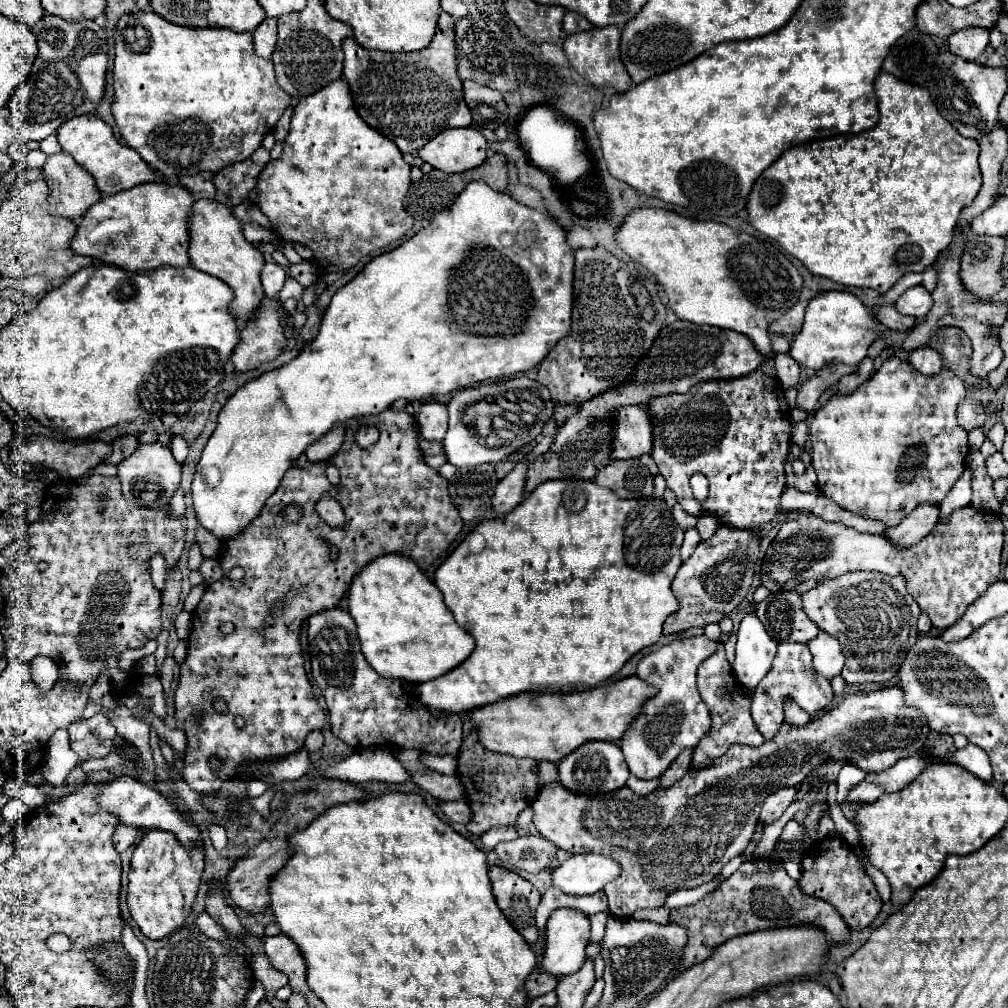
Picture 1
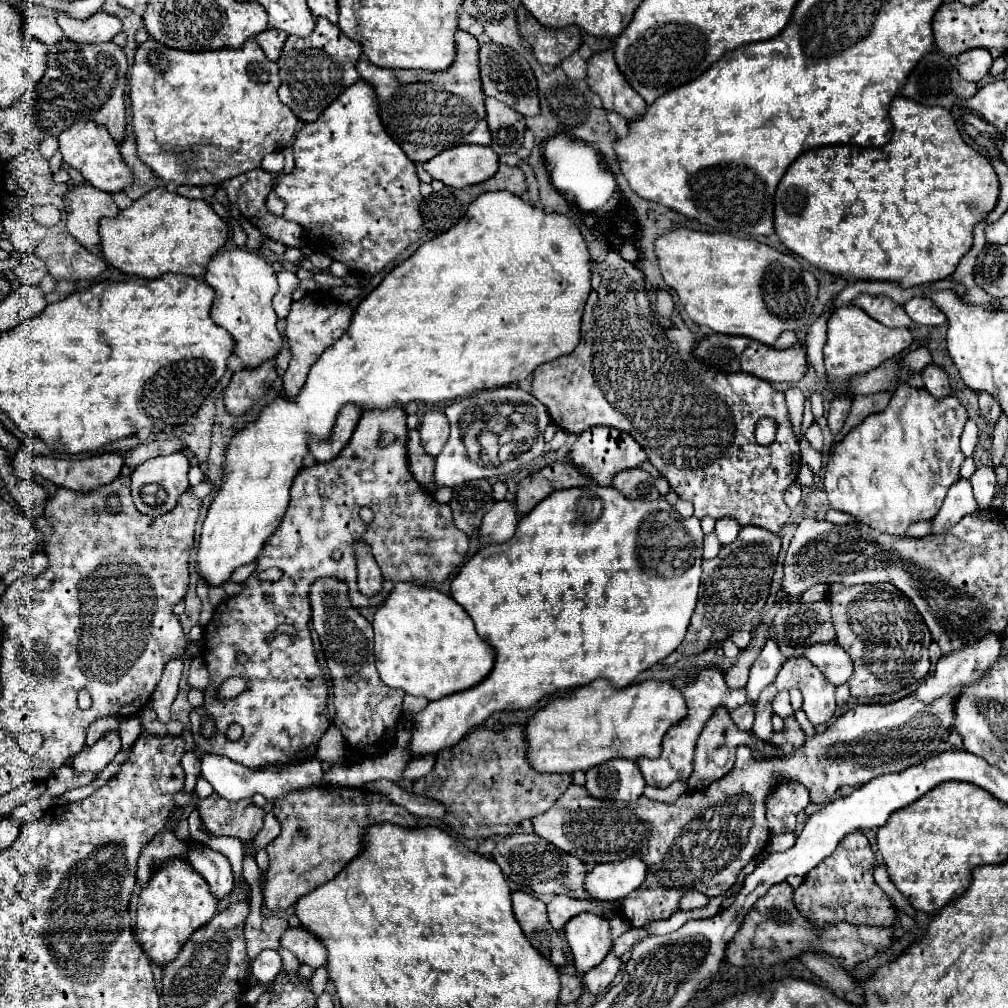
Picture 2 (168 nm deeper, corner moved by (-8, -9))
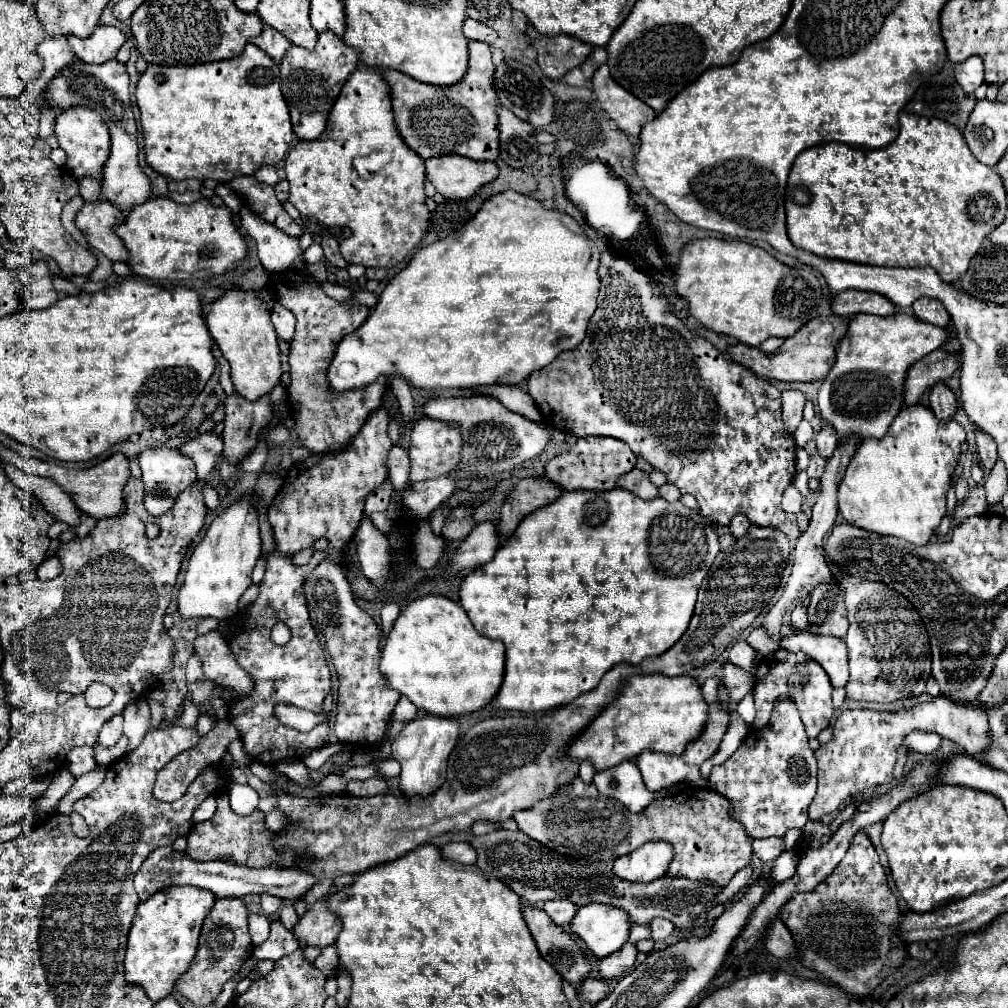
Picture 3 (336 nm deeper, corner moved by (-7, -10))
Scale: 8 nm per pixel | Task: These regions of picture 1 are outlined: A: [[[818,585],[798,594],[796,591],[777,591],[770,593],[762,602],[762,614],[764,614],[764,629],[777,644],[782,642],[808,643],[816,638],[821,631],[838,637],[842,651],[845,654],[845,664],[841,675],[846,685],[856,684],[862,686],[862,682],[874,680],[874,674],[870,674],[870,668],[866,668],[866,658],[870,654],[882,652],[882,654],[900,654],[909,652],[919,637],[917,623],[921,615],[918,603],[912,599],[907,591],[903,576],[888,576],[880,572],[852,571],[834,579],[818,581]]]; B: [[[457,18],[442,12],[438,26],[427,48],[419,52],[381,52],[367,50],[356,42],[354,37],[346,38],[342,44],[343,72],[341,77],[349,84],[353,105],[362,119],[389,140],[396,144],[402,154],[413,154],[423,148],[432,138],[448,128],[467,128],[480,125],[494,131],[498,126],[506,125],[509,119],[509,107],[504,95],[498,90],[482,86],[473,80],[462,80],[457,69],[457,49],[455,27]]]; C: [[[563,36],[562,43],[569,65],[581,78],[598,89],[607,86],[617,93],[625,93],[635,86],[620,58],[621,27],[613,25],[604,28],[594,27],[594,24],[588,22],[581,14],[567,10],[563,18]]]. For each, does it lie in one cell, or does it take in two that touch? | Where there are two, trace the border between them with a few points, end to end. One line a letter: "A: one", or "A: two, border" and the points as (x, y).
A: two, border (801, 594), (800, 600), (803, 611), (821, 630)
B: two, border (463, 81), (462, 97), (471, 113), (474, 124)
C: two, border (594, 28), (579, 32), (564, 36)

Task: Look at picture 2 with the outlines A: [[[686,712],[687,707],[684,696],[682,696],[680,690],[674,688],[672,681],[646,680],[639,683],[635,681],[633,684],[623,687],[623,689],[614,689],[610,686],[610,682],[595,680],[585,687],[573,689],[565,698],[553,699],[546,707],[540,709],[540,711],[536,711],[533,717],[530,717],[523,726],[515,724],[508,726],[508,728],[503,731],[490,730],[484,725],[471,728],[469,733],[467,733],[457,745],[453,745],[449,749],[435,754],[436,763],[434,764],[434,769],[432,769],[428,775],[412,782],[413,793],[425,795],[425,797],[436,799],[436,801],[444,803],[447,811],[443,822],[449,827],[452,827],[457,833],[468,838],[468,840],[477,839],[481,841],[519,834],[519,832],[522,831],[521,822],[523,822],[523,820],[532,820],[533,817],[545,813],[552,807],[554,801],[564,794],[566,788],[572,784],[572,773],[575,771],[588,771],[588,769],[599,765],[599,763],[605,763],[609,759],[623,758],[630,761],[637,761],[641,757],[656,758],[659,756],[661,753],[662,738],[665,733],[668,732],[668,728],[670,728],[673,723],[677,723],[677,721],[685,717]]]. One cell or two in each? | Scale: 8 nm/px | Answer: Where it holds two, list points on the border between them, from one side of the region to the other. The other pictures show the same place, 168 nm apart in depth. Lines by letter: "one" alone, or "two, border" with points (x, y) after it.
A: two, border (523, 726), (527, 763), (538, 771), (568, 772), (571, 775)

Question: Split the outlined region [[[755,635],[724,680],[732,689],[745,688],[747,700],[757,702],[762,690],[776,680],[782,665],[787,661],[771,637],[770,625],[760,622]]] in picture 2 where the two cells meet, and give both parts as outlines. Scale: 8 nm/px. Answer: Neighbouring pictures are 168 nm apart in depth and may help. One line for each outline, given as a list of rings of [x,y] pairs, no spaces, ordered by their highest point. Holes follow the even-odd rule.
[[[760,622],[760,624],[758,629],[755,627],[755,635],[749,645],[743,649],[743,653],[739,656],[736,663],[725,673],[724,680],[726,680],[728,687],[732,689],[745,688],[751,664],[754,662],[757,654],[760,653],[761,648],[766,644],[767,639],[771,636],[770,625],[764,622]]]
[[[770,636],[749,669],[749,677],[745,685],[747,700],[757,702],[761,691],[776,680],[786,661],[776,641]]]

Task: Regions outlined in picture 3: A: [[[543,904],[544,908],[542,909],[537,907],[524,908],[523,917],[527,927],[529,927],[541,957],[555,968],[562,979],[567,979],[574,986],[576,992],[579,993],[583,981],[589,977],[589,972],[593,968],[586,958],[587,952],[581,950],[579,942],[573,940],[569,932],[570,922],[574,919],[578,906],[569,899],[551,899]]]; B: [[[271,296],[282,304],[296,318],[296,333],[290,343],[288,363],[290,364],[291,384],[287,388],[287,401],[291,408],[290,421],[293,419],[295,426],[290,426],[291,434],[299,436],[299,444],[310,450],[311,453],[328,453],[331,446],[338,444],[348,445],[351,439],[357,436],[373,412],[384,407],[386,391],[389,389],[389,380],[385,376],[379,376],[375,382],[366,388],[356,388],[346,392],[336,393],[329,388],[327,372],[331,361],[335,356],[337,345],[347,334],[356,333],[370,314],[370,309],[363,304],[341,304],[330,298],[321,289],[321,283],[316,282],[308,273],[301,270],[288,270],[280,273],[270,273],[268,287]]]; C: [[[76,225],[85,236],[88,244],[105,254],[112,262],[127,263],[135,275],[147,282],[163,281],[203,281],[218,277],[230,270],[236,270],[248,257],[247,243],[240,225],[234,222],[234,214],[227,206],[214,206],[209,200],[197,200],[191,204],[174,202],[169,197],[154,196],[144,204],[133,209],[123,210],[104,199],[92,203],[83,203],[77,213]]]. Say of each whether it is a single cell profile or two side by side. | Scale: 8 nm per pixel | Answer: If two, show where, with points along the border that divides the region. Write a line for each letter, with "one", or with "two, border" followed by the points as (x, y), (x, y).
A: two, border (542, 908), (558, 925), (568, 930)
B: one
C: two, border (127, 212), (125, 221), (113, 229), (122, 239), (129, 253), (129, 258), (125, 262)

